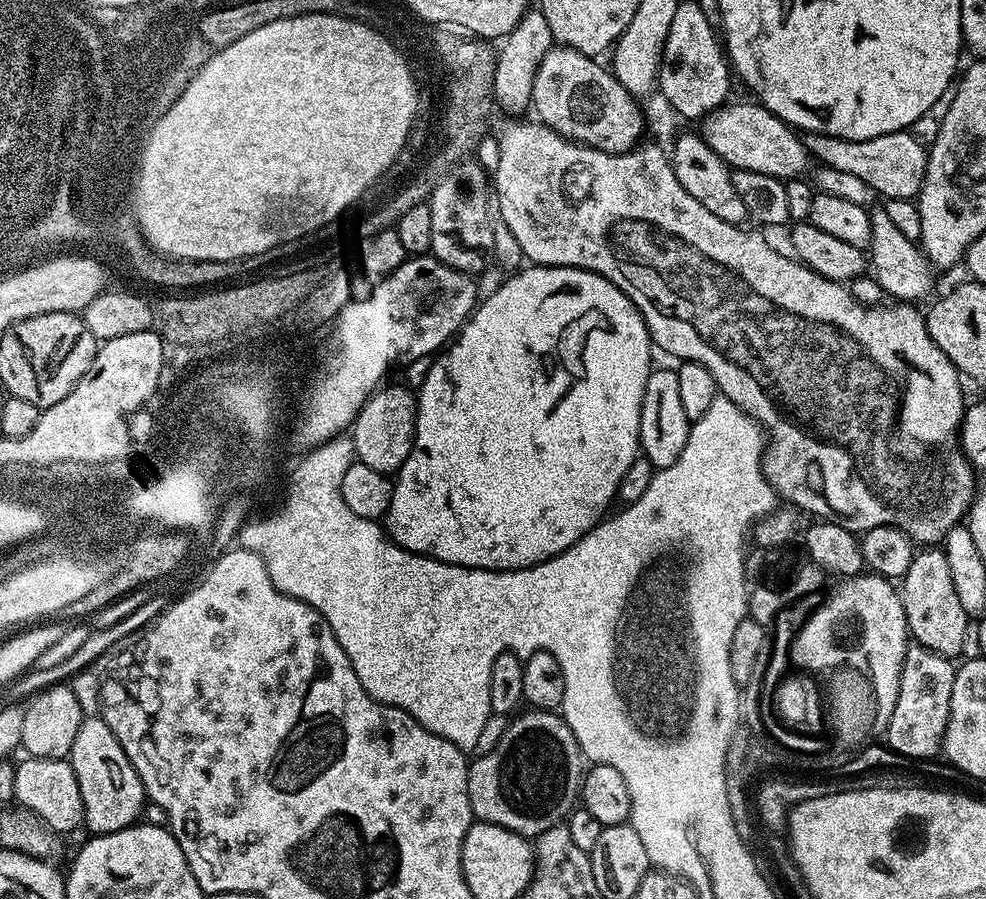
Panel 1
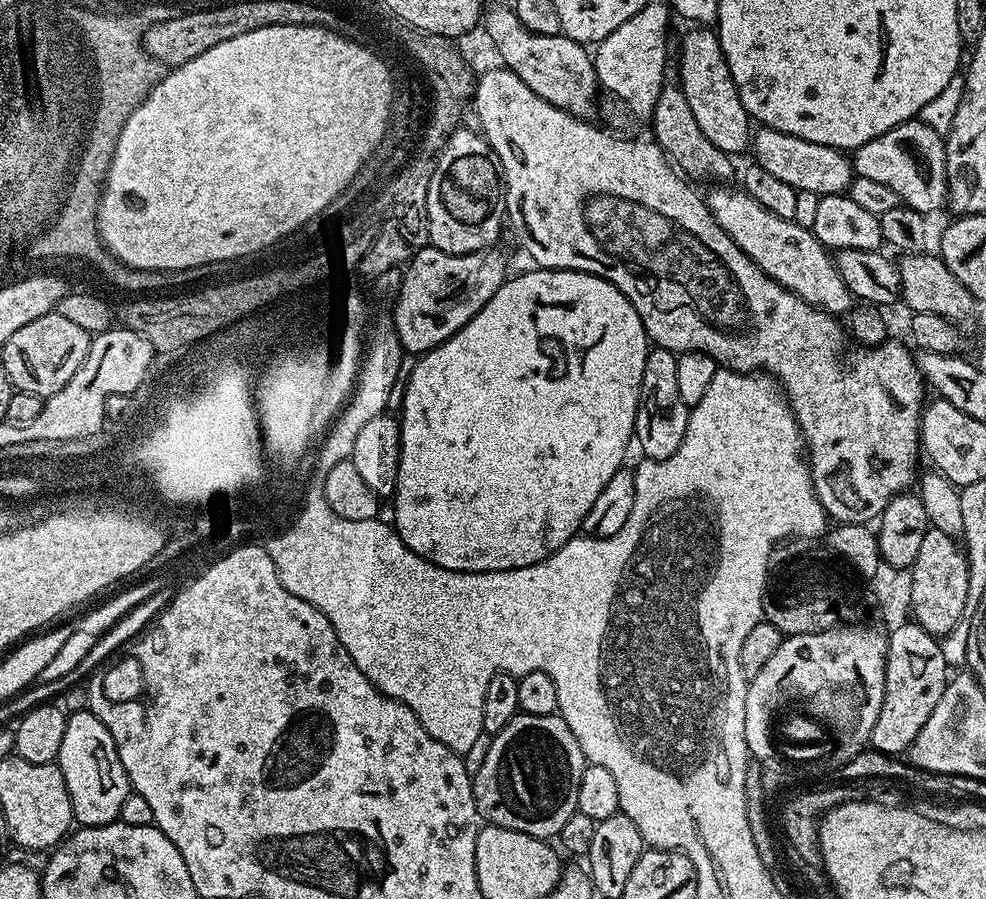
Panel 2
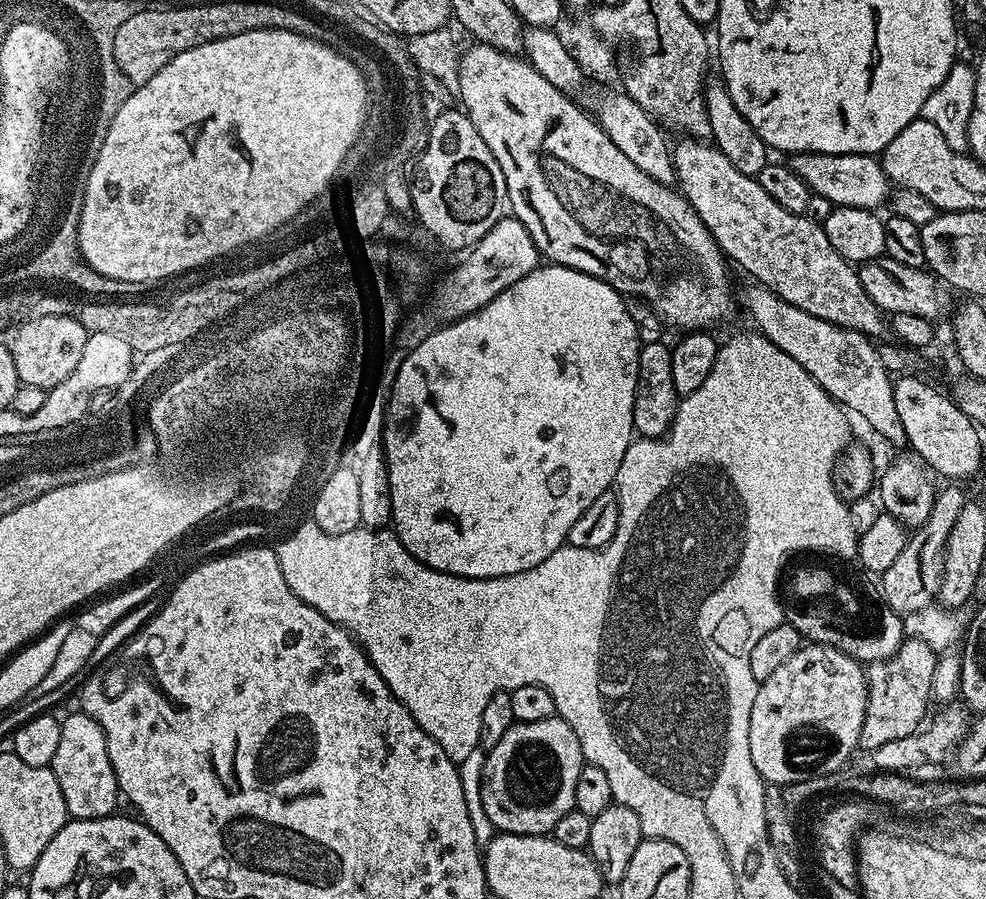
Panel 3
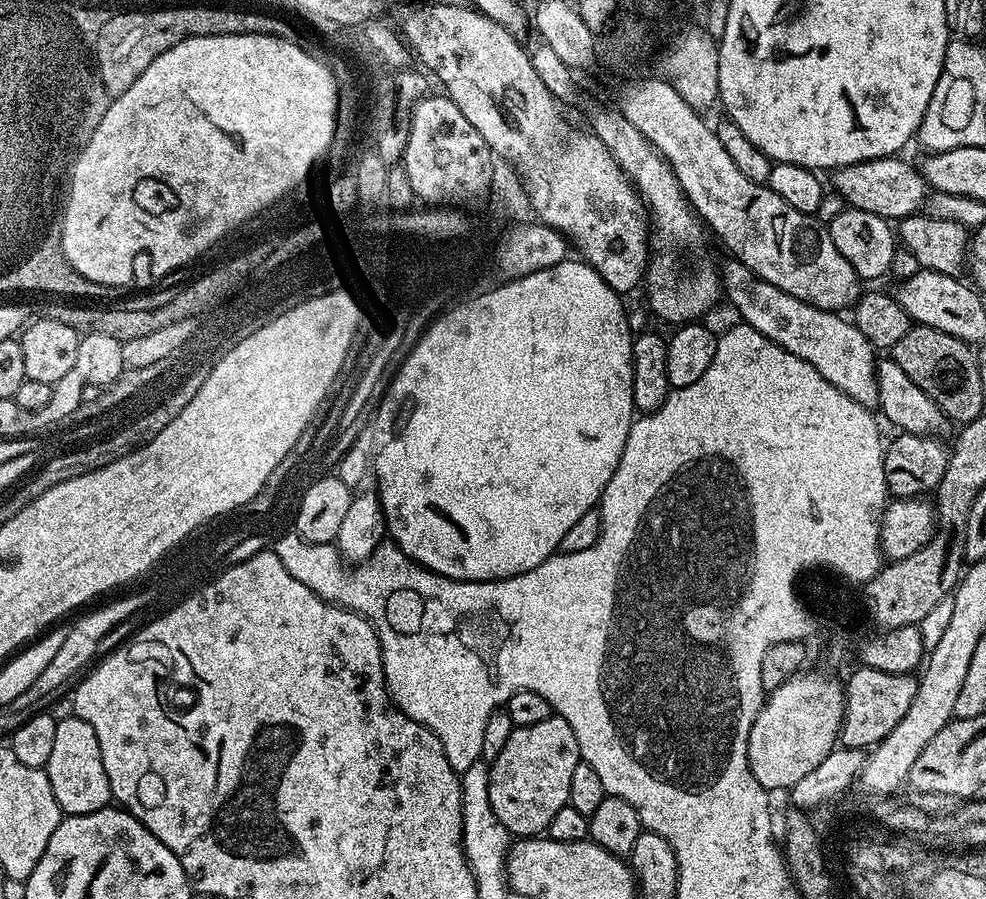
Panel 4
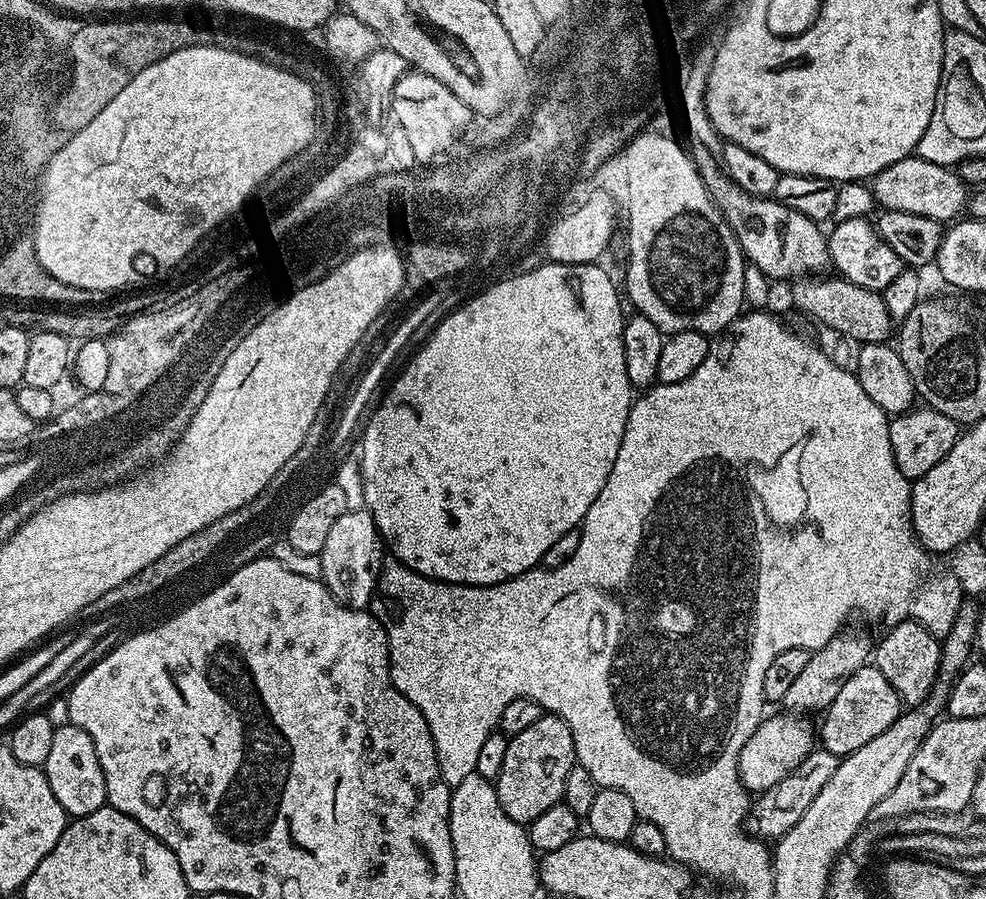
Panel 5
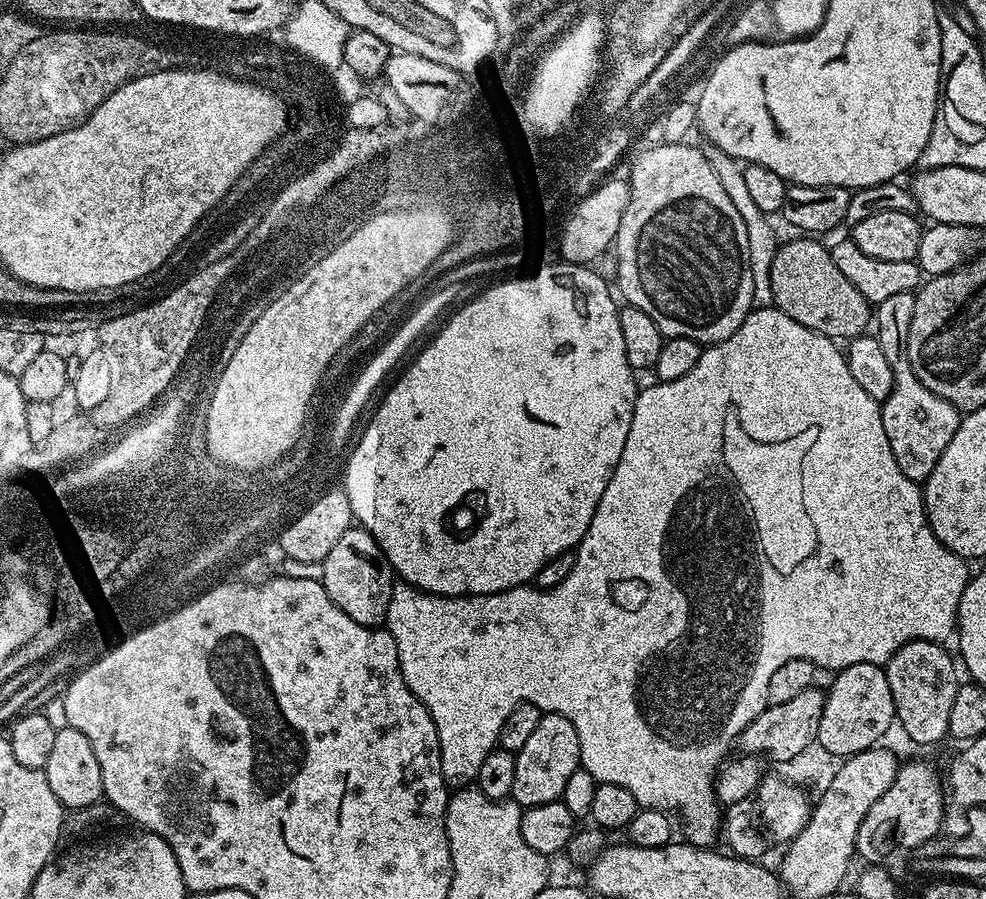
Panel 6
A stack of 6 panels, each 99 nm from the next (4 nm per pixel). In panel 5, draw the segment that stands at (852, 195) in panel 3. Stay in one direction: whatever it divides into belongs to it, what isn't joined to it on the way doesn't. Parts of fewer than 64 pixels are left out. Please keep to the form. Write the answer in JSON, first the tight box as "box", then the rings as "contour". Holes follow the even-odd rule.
{"box":[870,154,970,222],"contour":[[[915,154],[894,162],[894,166],[886,166],[886,170],[871,177],[870,187],[881,209],[922,214],[922,218],[941,222],[955,221],[965,211],[970,195],[969,185],[961,180],[959,171],[942,164],[926,162]]]}

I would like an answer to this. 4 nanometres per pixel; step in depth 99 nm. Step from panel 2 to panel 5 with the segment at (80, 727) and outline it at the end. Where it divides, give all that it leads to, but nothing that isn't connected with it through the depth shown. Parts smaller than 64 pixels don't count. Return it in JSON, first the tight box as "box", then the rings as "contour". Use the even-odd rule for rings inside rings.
{"box":[42,723,108,817],"contour":[[[68,723],[56,728],[54,742],[50,742],[50,754],[46,754],[42,771],[50,782],[50,790],[54,790],[54,798],[58,798],[69,817],[94,814],[94,810],[105,807],[108,799],[106,778],[102,774],[94,742],[90,734],[86,734],[86,730],[77,724]]]}

